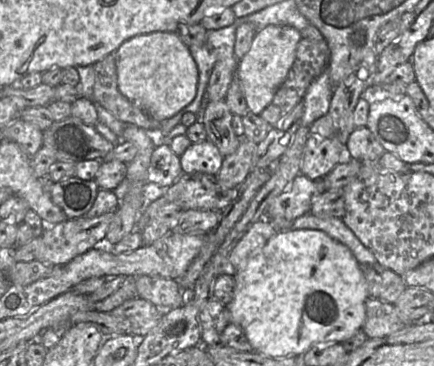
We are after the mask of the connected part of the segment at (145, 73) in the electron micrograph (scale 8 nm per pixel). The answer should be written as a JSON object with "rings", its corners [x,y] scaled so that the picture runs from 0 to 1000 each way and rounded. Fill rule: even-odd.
{"rings":[[[403,87],[309,98],[265,137],[265,161],[279,257],[369,336],[422,301],[452,262],[456,186],[435,131]]]}

